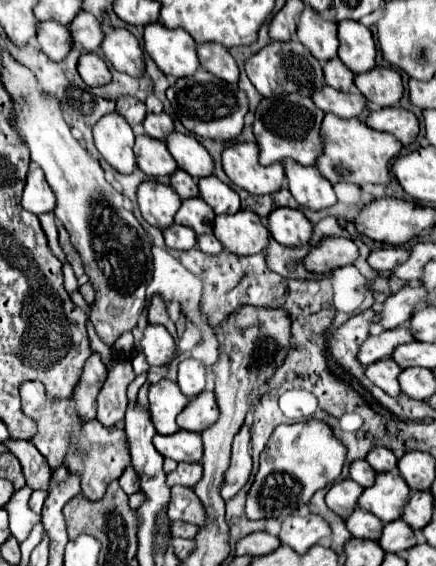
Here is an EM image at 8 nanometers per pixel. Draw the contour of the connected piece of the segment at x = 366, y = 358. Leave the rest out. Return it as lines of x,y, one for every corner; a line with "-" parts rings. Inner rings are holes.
398,326
398,328
392,328
392,330
384,330
380,332
378,336
370,336
362,342
356,358
358,362
366,368
370,366
372,362
376,360
382,360
382,358
390,358
392,350
400,344
406,344
406,342
412,342
412,334
408,332
406,326

